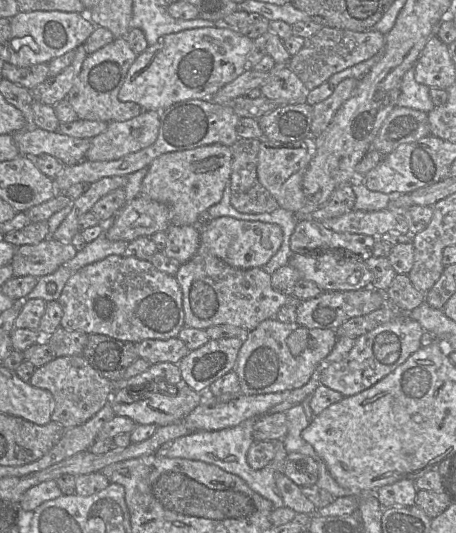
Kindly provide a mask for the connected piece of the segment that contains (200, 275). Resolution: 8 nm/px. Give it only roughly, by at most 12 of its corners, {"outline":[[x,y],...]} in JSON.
{"outline":[[200,244],[175,277],[184,323],[254,330],[289,296]]}

